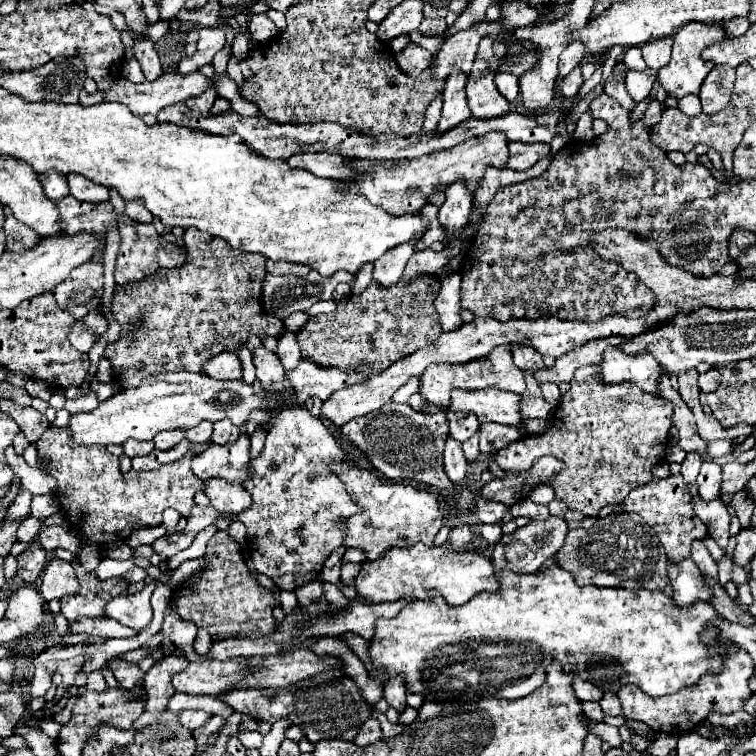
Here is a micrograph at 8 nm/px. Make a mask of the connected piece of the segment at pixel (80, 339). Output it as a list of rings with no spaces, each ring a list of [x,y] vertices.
[[[77,323],[77,325],[71,329],[71,333],[69,333],[71,345],[73,345],[75,349],[79,349],[79,351],[89,351],[89,349],[93,347],[93,343],[97,343],[97,339],[99,339],[99,335],[87,331],[81,323]]]

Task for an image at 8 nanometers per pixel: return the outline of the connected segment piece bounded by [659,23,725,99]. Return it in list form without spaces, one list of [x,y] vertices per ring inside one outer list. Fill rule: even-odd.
[[[687,23],[685,27],[681,27],[675,35],[673,35],[673,55],[669,65],[665,65],[659,71],[659,83],[665,87],[667,93],[671,93],[673,97],[681,99],[683,95],[699,95],[699,87],[703,83],[703,79],[707,77],[707,73],[715,67],[711,61],[703,61],[701,59],[701,51],[709,45],[715,45],[719,41],[725,39],[725,29],[717,23],[717,25],[701,25],[701,23]]]

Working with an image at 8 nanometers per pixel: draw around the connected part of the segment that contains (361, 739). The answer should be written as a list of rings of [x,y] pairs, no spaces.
[[[369,717],[369,721],[365,721],[365,725],[361,725],[353,743],[365,747],[365,745],[373,745],[379,739],[381,739],[381,725],[375,717]]]

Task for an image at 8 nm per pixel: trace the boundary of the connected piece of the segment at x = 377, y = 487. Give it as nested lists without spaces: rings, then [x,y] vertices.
[[[329,463],[329,471],[343,481],[349,495],[357,495],[357,505],[363,507],[359,515],[353,515],[345,521],[343,547],[361,549],[365,551],[367,561],[375,561],[391,547],[409,547],[409,543],[433,546],[433,539],[443,525],[439,501],[433,493],[381,479],[379,475],[373,475],[373,471],[361,469],[353,463]]]

